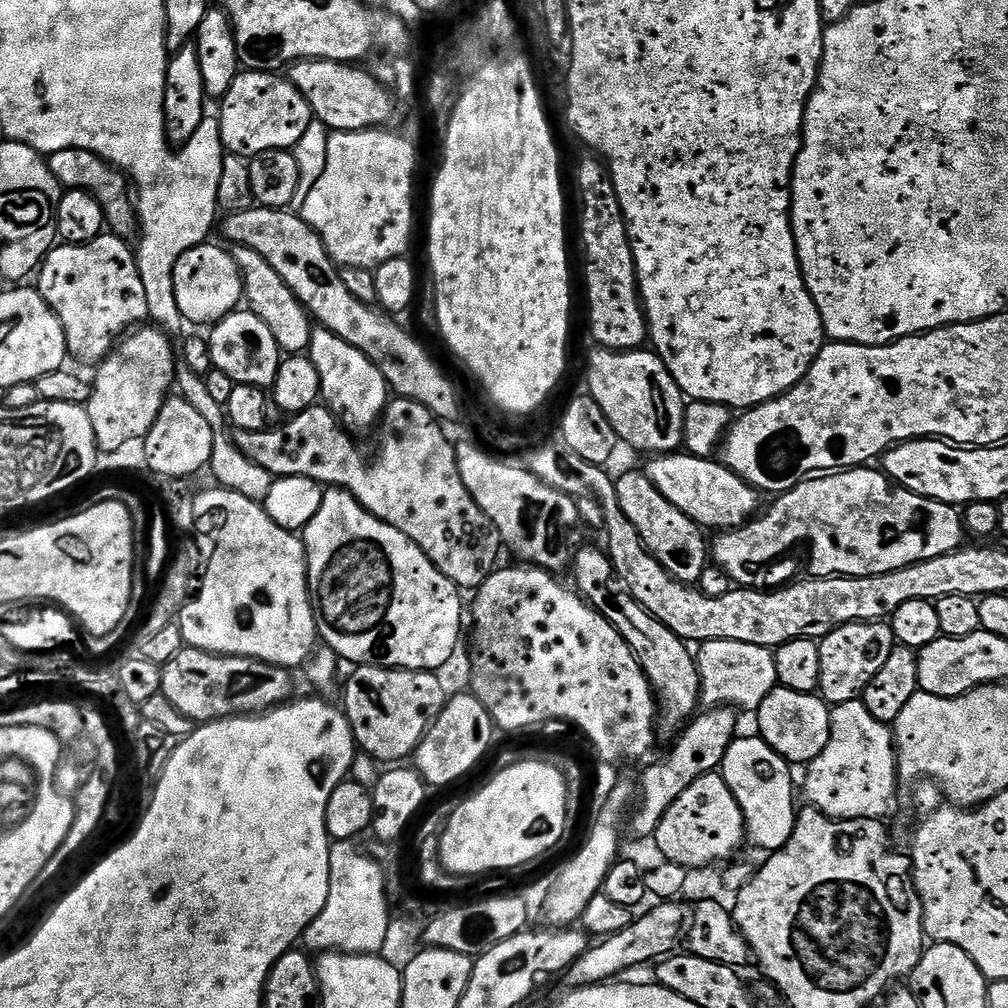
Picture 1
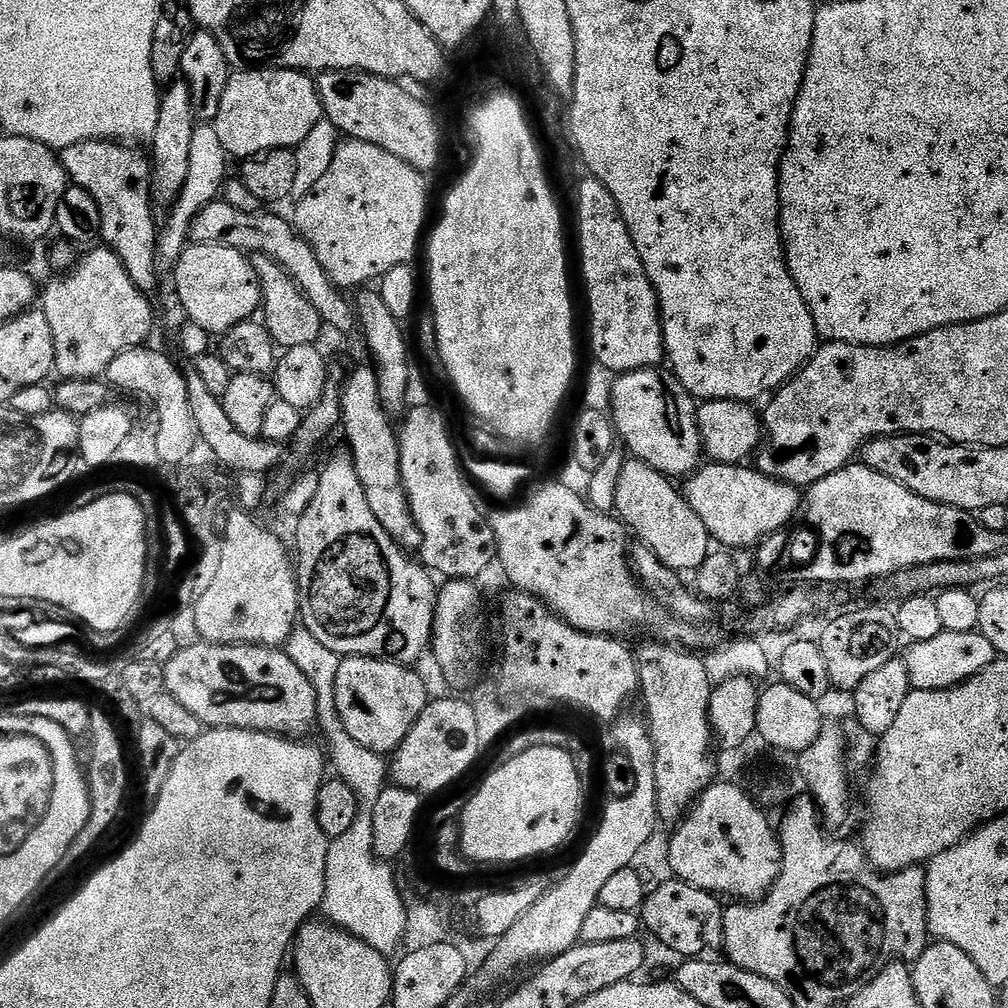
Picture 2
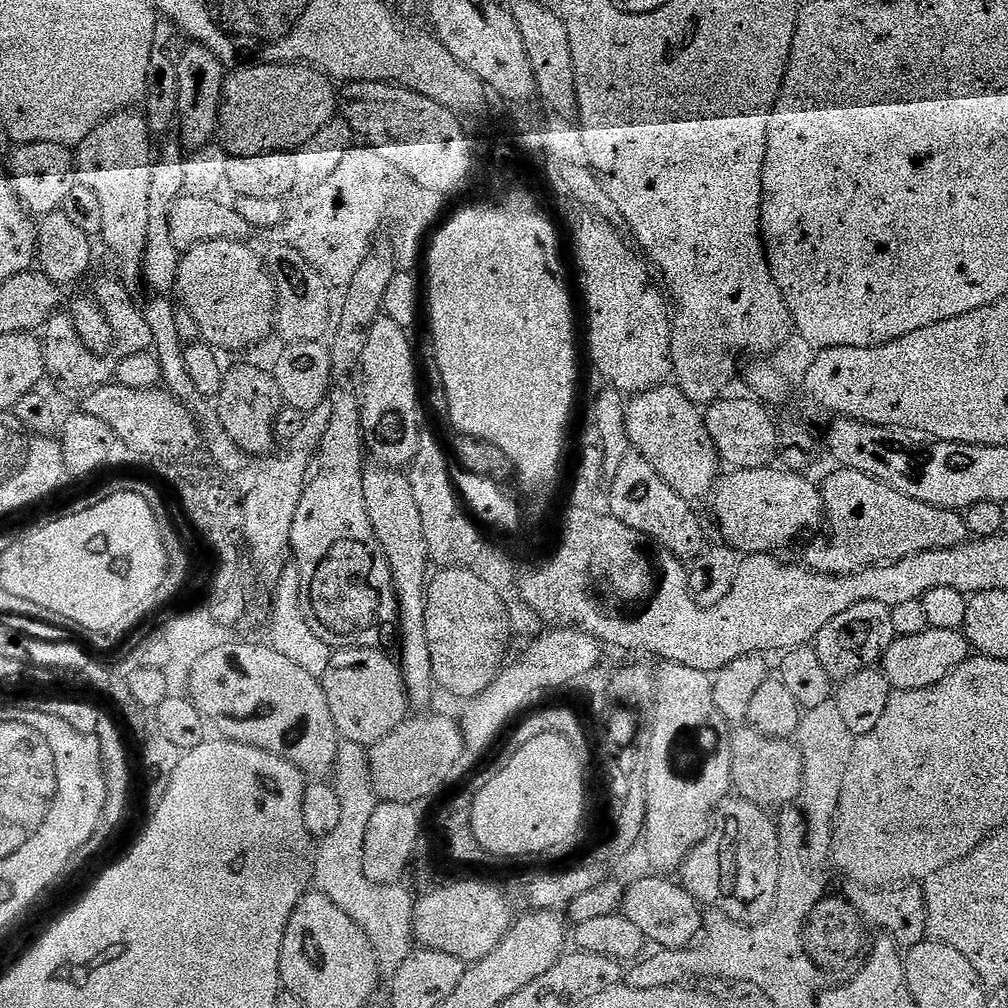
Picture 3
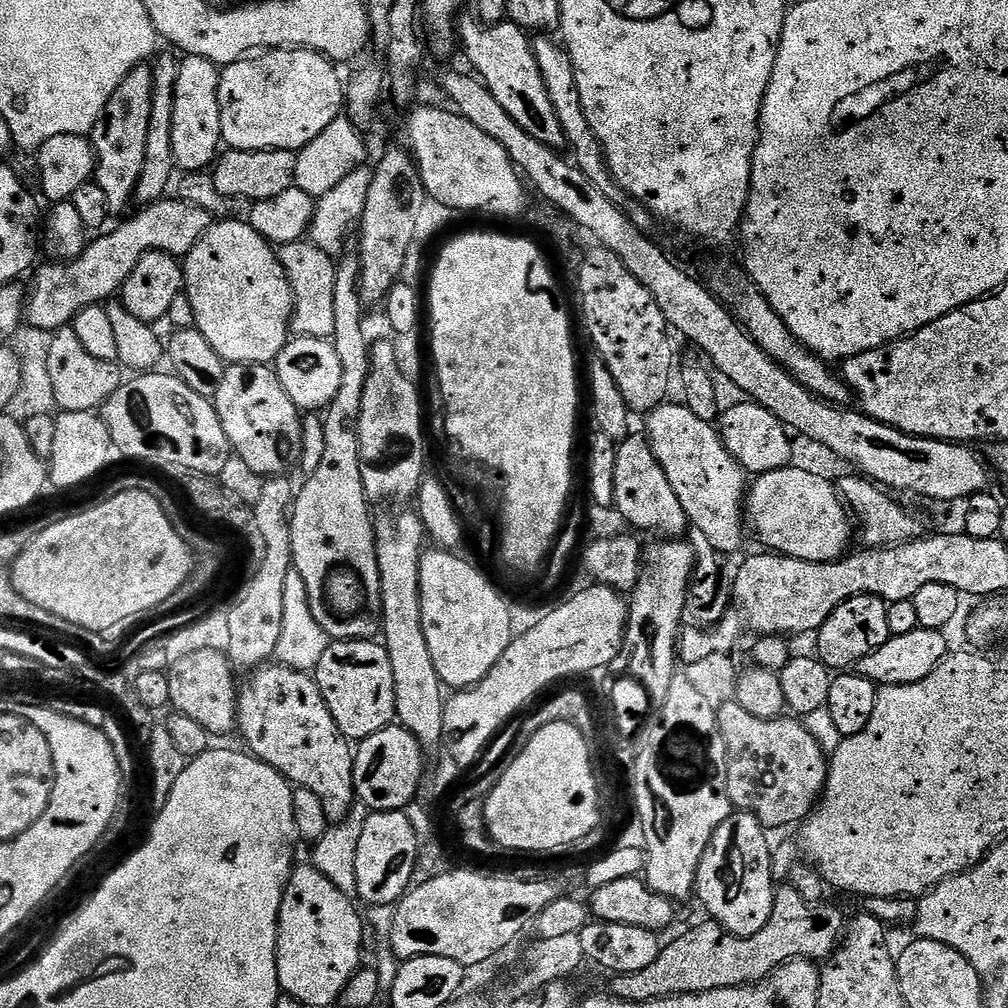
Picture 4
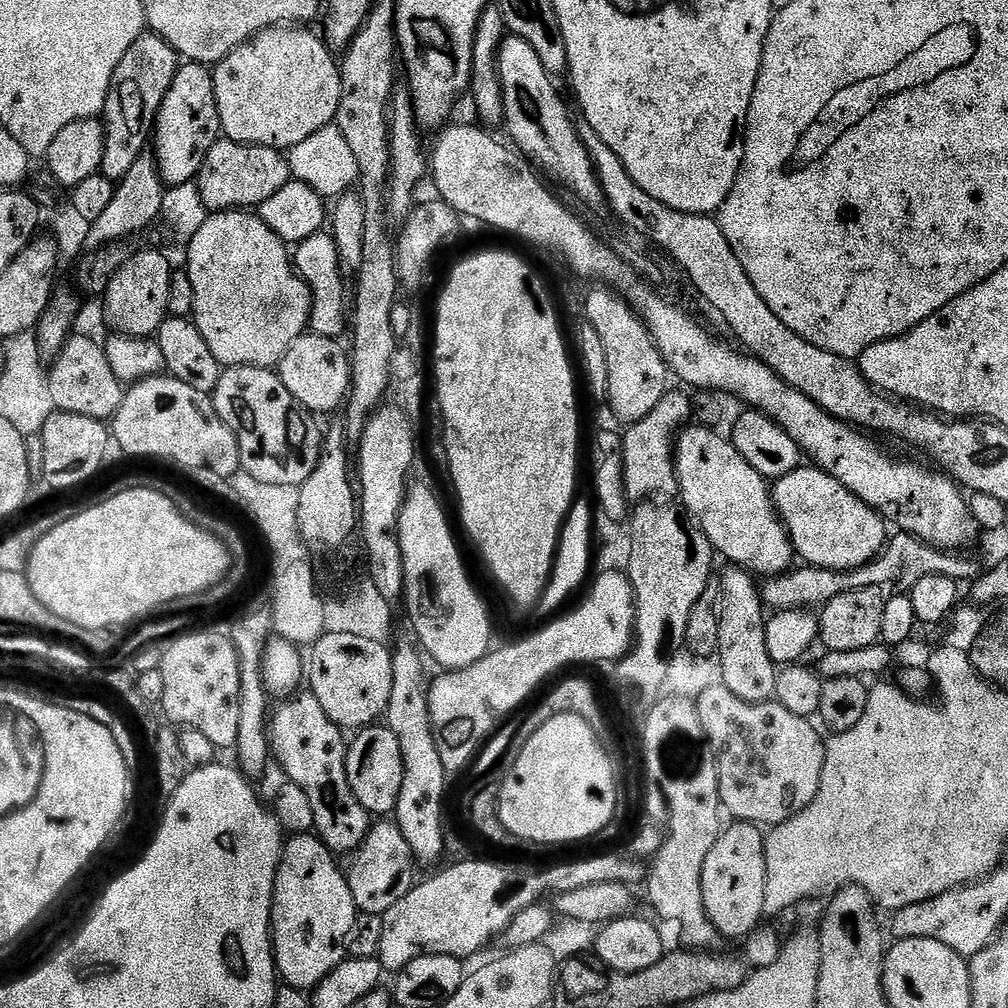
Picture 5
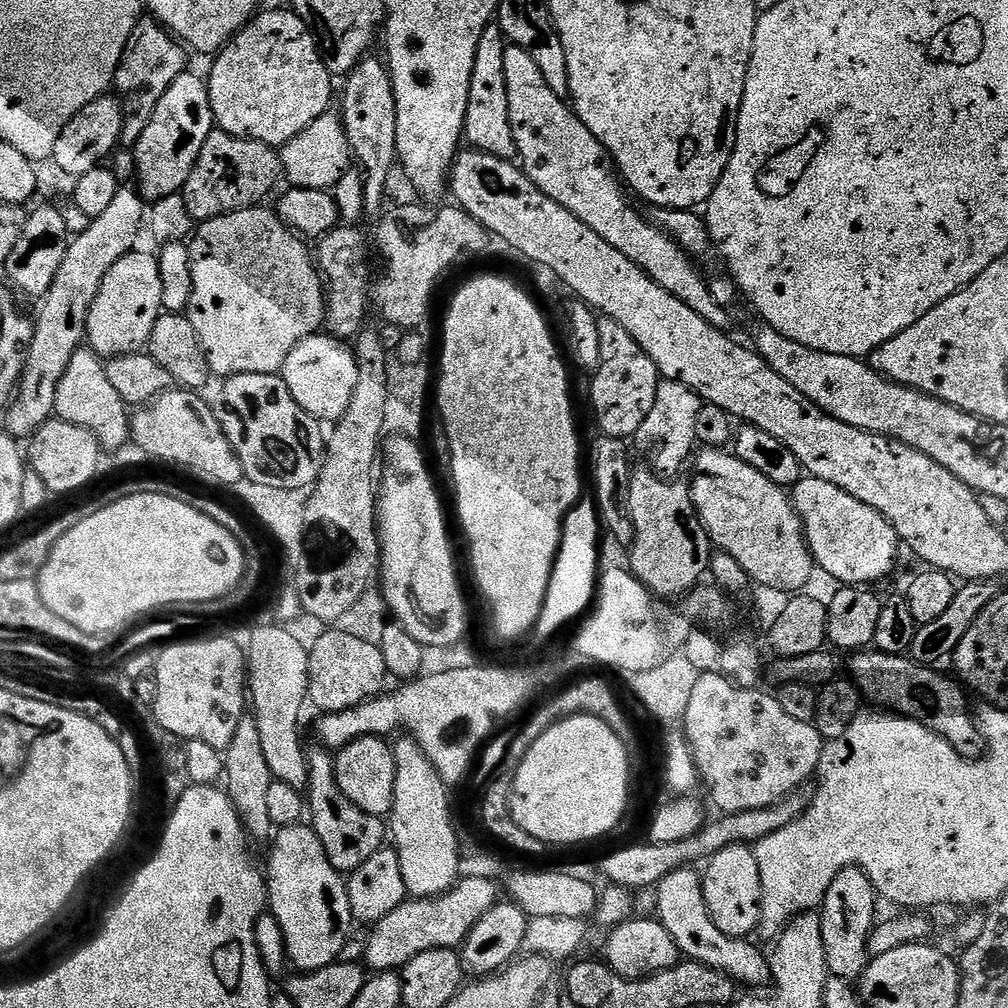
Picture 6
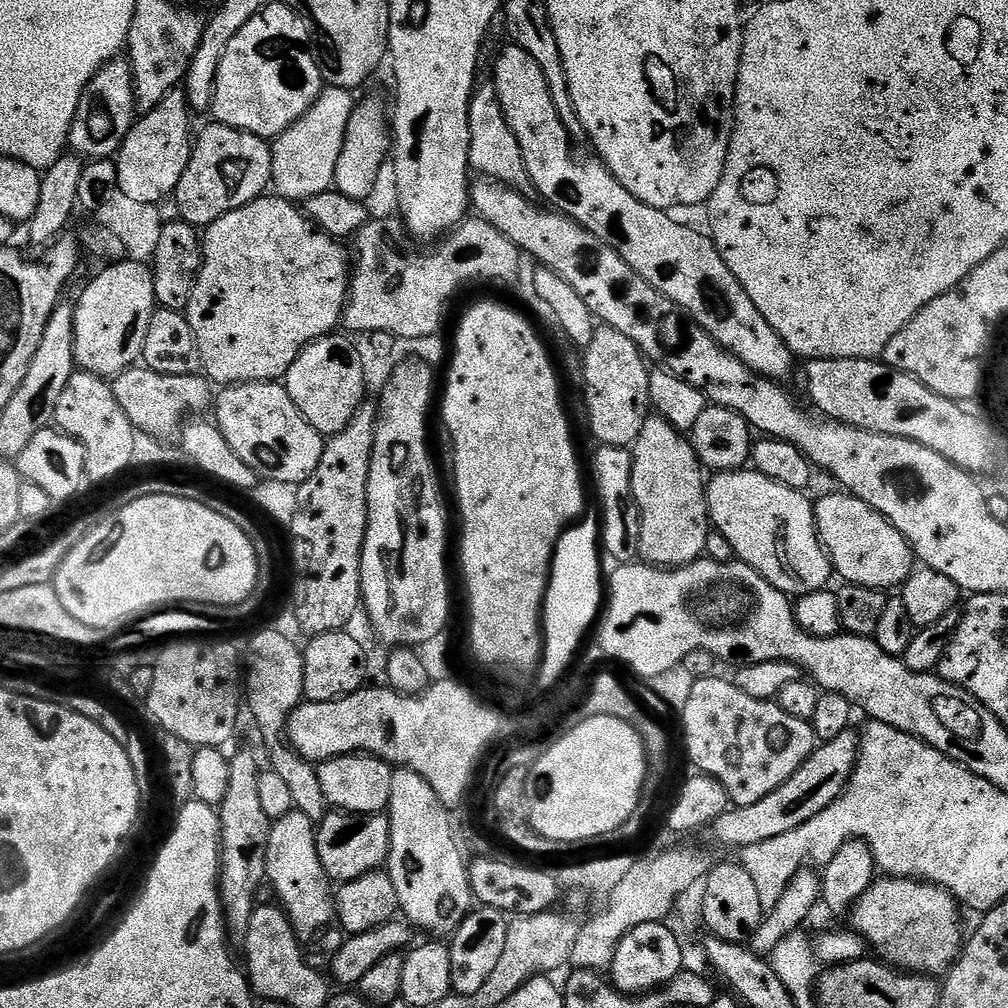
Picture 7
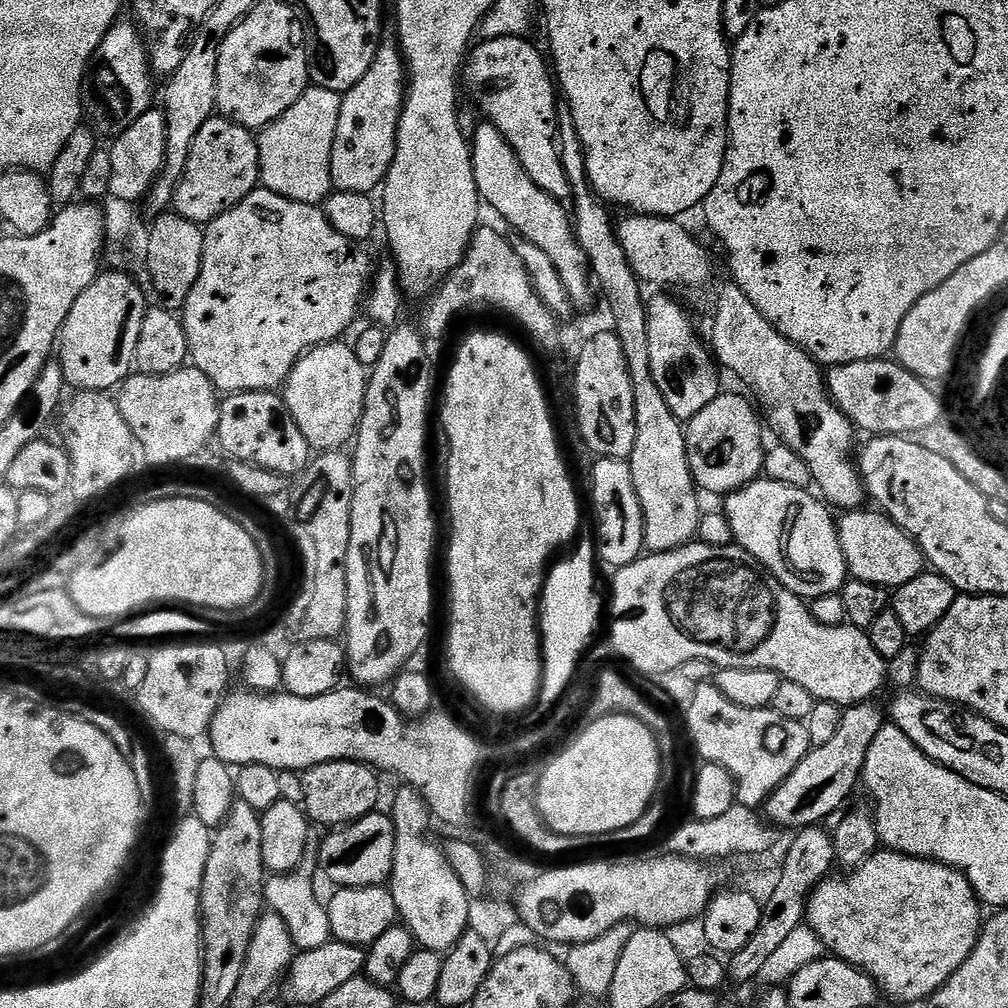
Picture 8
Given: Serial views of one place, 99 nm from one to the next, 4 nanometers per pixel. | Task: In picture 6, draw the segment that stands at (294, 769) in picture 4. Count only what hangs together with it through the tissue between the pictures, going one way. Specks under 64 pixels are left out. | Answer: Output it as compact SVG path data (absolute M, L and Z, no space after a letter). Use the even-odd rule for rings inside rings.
M323 746L315 747L312 749L309 747L306 752L308 756L306 808L310 813L310 827L318 834L318 842L322 842L322 850L326 850L326 858L330 858L330 866L334 866L334 870L338 870L341 874L351 874L358 866L362 866L362 862L366 862L371 855L378 854L378 850L385 847L386 824L381 817L366 814L358 806L354 806L350 798L342 794L336 781L336 762L333 753Z

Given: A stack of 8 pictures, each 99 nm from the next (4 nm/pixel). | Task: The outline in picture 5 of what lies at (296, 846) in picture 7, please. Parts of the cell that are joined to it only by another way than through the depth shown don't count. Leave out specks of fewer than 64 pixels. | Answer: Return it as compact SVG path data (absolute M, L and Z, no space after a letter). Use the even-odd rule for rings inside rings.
M292 836L285 843L280 864L276 867L276 885L272 899L272 951L276 957L279 979L287 987L313 990L346 959L344 947L356 928L358 909L350 894L347 875L336 865L337 857L319 836Z

